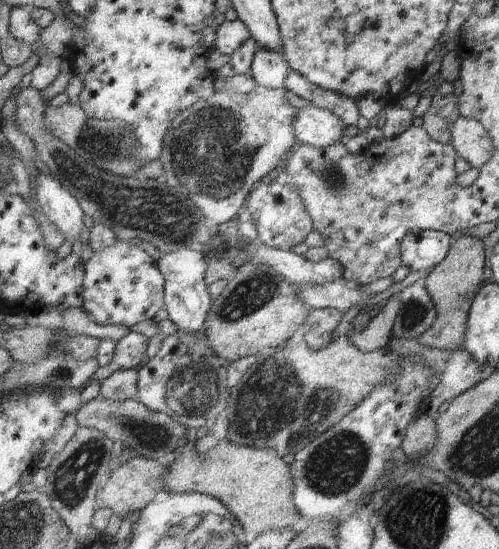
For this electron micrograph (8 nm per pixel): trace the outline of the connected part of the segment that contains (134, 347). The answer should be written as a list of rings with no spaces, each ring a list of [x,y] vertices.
[[[128,333],[124,339],[117,343],[117,351],[108,366],[99,366],[98,371],[92,375],[98,383],[121,370],[136,370],[146,359],[149,338],[138,333]]]

